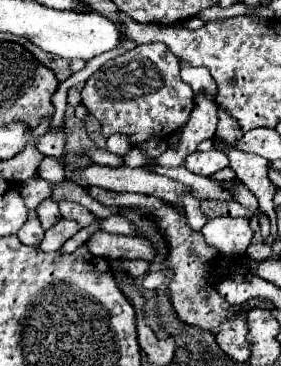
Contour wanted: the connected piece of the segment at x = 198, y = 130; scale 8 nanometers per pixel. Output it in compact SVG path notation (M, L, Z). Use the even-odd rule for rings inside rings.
M195 98L195 108L187 120L187 126L183 128L181 140L163 152L159 158L153 160L159 166L165 168L177 168L185 164L185 158L197 150L197 146L203 140L213 138L217 128L217 114L215 114L215 102L211 98Z

